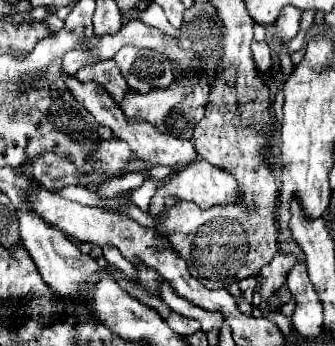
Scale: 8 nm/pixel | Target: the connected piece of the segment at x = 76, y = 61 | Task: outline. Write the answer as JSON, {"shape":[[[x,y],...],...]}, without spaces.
{"shape":[[[74,49],[66,53],[66,56],[62,58],[62,72],[66,74],[76,74],[76,70],[79,70],[84,64],[92,64],[90,62],[90,52],[84,49]]]}

